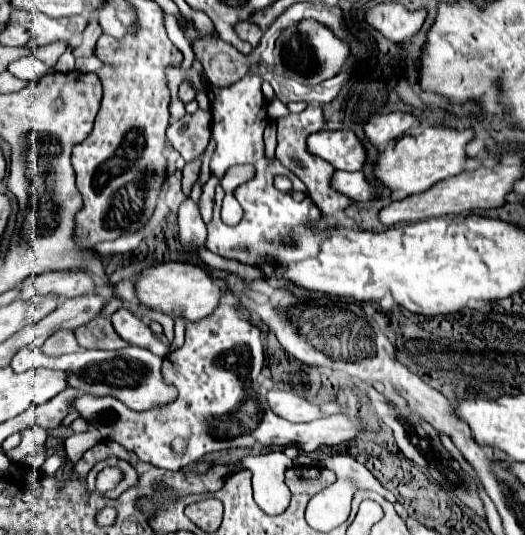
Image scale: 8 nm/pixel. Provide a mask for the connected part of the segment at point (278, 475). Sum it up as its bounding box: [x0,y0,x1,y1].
[236,452,292,514]

